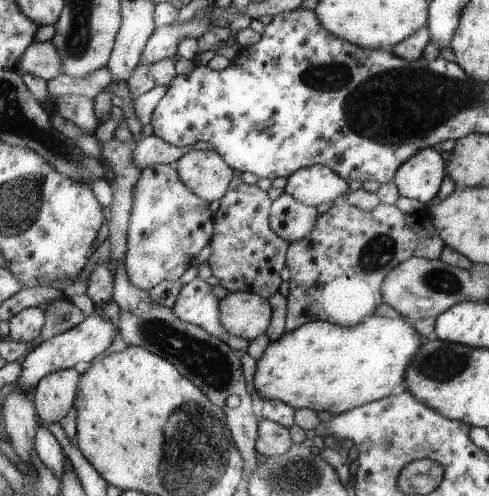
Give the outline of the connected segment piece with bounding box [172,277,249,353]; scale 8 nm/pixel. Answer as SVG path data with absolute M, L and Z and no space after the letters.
M195 277L179 293L179 300L173 312L186 323L204 328L210 335L223 339L231 348L247 352L249 341L233 336L223 328L220 313L220 299L211 292L209 282Z

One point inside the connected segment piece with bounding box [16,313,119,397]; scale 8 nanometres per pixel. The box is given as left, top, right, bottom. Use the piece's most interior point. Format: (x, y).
(84, 342)

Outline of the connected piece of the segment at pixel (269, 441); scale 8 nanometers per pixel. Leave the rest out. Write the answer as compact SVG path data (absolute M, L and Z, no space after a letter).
M261 417L256 449L267 457L282 455L293 446L291 432L278 422Z

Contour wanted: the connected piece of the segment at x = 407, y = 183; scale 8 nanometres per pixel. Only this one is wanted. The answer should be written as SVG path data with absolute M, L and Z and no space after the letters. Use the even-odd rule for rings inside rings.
M427 147L399 167L393 180L402 196L427 204L439 194L448 174L440 153L436 147Z

